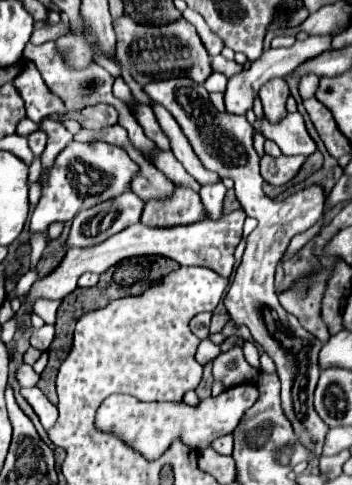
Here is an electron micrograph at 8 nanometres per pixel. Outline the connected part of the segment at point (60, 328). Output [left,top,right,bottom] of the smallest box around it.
[37,275,111,403]

